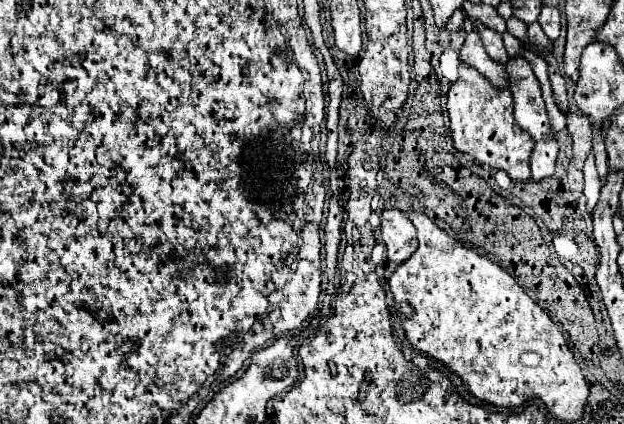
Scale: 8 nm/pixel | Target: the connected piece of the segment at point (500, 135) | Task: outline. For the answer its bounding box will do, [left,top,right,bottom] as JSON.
[448,65,532,181]

